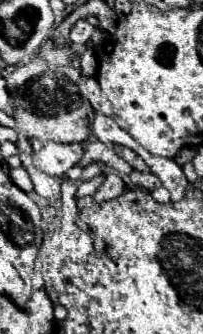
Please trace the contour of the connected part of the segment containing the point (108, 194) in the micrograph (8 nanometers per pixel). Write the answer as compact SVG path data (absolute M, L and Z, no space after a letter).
M111 173L105 177L105 181L101 183L101 187L95 191L93 201L111 201L113 197L119 197L125 191L123 181L119 179L119 175Z

